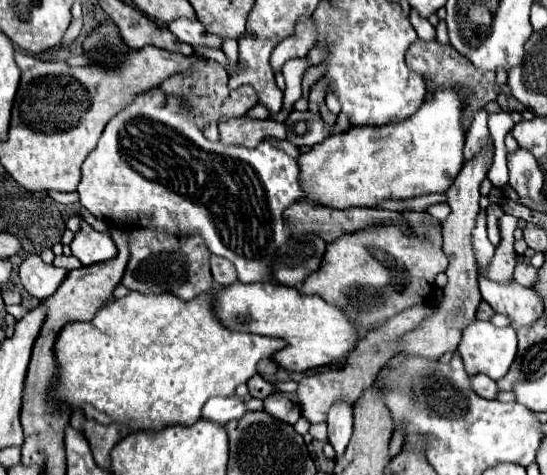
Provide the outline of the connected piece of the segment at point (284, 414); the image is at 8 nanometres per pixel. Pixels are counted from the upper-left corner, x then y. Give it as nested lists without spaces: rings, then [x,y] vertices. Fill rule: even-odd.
[[[275,392],[275,394],[267,396],[267,398],[263,400],[263,406],[265,406],[265,412],[267,412],[267,414],[271,414],[271,416],[275,416],[275,418],[287,422],[287,424],[295,424],[295,422],[299,420],[299,416],[301,416],[299,406],[297,406],[295,402],[291,402],[291,400],[289,400],[285,394],[281,394],[281,392]]]

